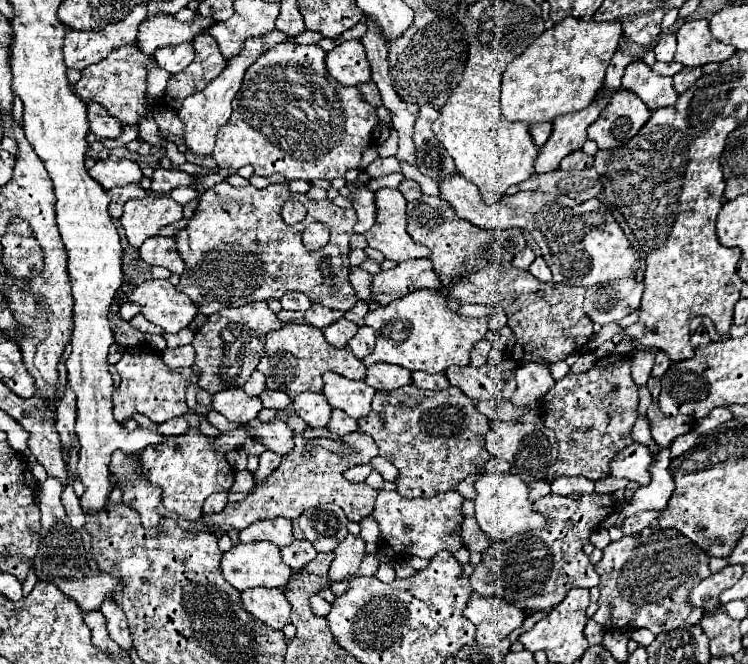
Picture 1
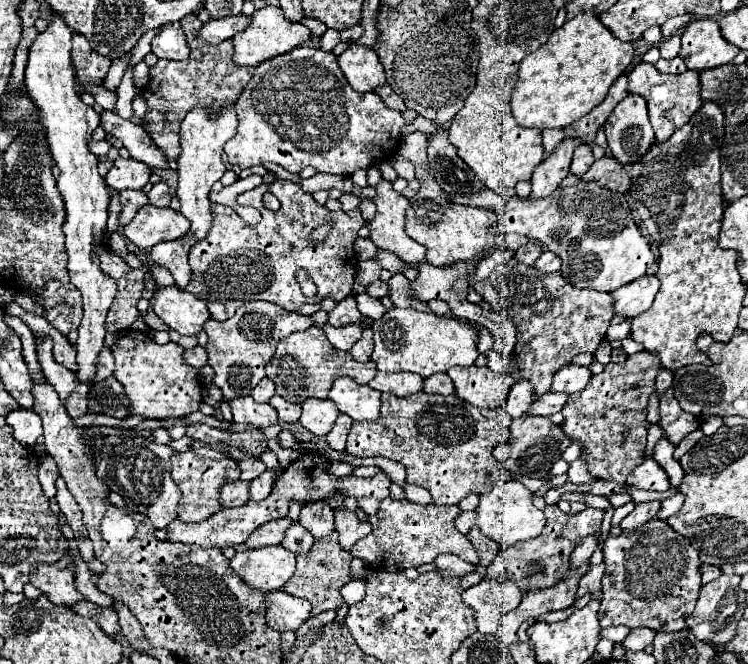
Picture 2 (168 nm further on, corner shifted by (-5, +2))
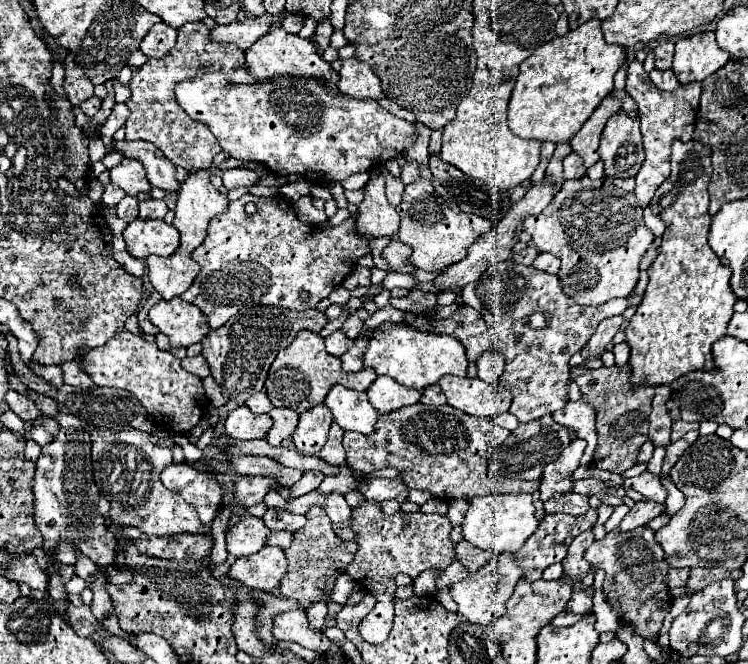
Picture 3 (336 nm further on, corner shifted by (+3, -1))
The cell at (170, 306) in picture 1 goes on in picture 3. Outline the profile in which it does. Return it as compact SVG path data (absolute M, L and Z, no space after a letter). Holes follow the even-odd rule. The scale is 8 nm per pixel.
M182 298L160 300L150 308L150 322L168 336L172 348L188 348L190 344L202 342L208 336L210 326L206 314L198 306L184 302Z

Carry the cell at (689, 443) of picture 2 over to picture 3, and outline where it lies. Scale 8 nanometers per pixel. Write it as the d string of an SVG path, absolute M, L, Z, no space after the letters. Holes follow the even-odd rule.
M686 432L680 440L672 442L668 448L666 448L666 460L664 460L664 466L662 466L662 474L668 476L670 468L678 462L678 458L686 452L686 448L698 438L698 432Z

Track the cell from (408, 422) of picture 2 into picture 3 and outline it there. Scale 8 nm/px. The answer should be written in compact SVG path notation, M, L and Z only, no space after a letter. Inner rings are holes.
M414 404L394 410L390 414L382 414L372 434L346 432L342 444L346 450L346 464L352 470L370 474L386 466L392 466L400 472L408 488L426 490L434 498L446 502L454 498L472 500L476 496L486 496L490 492L502 492L502 494L536 492L540 488L540 480L508 480L488 470L486 450L490 442L490 430L492 430L490 418L464 414L448 404L444 406Z

